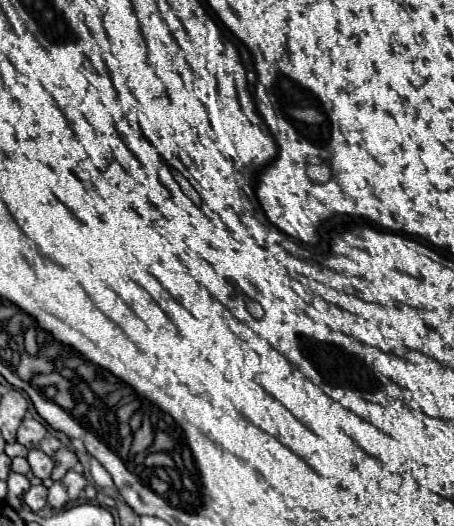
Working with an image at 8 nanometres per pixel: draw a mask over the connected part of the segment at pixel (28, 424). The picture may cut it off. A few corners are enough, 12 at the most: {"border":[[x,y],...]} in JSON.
{"border":[[26,416],[16,432],[16,440],[28,450],[38,448],[46,436],[32,416]]}

